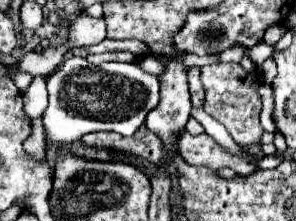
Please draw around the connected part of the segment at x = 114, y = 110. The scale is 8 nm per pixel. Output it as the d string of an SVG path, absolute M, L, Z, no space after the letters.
M68 56L46 78L46 86L48 108L42 114L42 122L46 144L52 144L52 148L70 146L84 134L98 130L132 136L158 102L158 76L140 70L136 64L108 62L108 66L94 66L82 56Z

